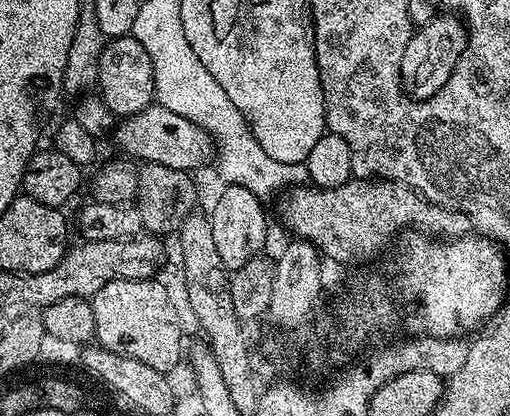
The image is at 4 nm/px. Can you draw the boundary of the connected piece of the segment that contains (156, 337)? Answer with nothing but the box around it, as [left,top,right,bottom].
[90,278,184,372]

